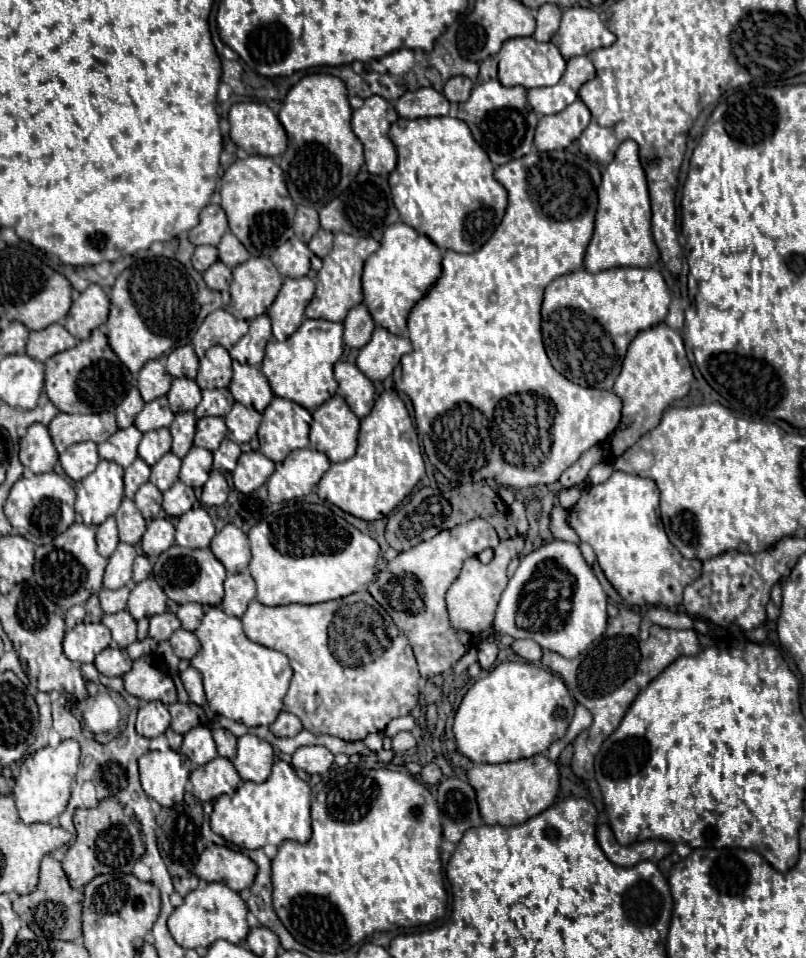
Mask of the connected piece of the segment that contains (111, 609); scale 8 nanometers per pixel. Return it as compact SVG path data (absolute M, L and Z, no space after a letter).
M122 586L118 590L106 590L106 588L102 588L98 592L100 606L102 606L104 614L116 614L116 612L126 610L128 596L130 596L130 588L128 586Z

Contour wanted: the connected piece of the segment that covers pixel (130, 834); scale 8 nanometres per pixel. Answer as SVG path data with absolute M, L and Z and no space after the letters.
M114 796L102 800L96 808L76 810L74 826L78 836L76 842L66 850L62 868L70 880L70 886L76 890L84 890L84 886L98 874L110 874L110 872L130 874L134 864L146 852L140 824L136 822L136 818L124 814L122 804Z

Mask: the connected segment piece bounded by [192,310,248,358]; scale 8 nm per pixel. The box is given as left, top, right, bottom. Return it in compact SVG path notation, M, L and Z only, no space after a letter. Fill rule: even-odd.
M216 310L206 316L206 320L198 328L192 344L194 344L198 358L202 358L206 354L206 350L214 344L220 344L226 350L230 350L246 332L248 332L248 322L236 320L226 310Z

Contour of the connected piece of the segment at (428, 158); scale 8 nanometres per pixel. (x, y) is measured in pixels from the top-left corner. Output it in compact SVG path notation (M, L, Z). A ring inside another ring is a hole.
M450 116L416 120L398 118L390 128L390 140L398 150L398 166L390 174L390 190L394 192L394 206L400 212L400 220L430 238L438 248L444 246L454 252L480 250L504 218L508 192L494 178L494 166L482 146L472 138L470 128L462 120Z

